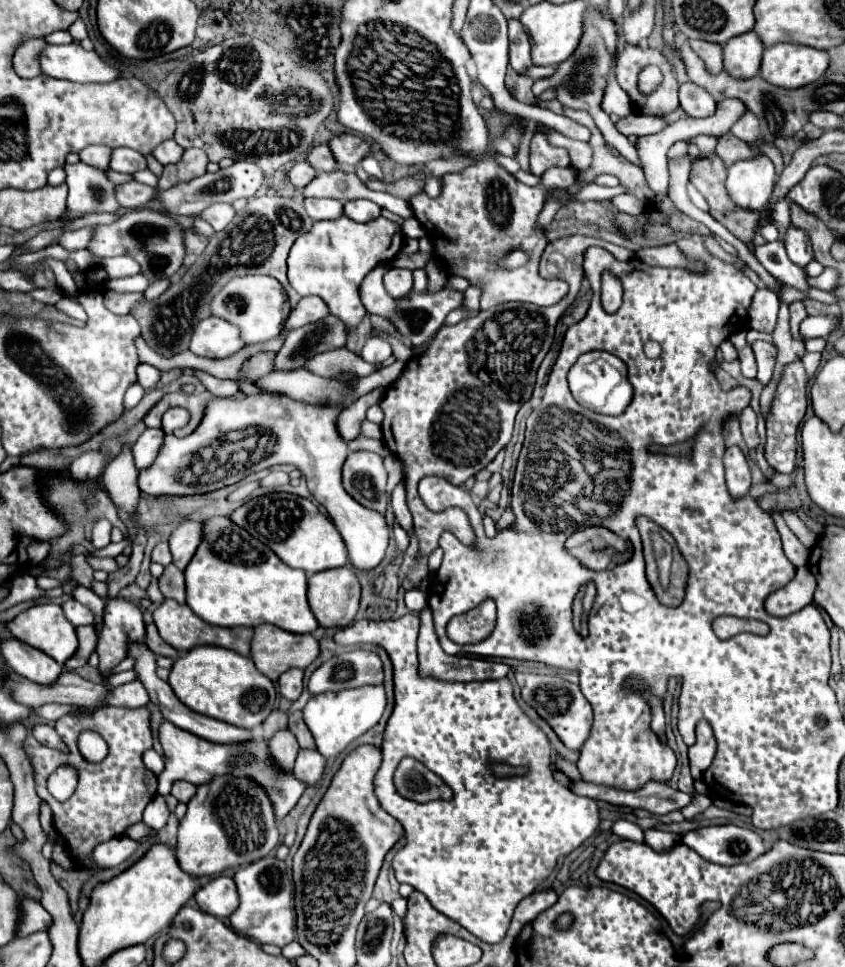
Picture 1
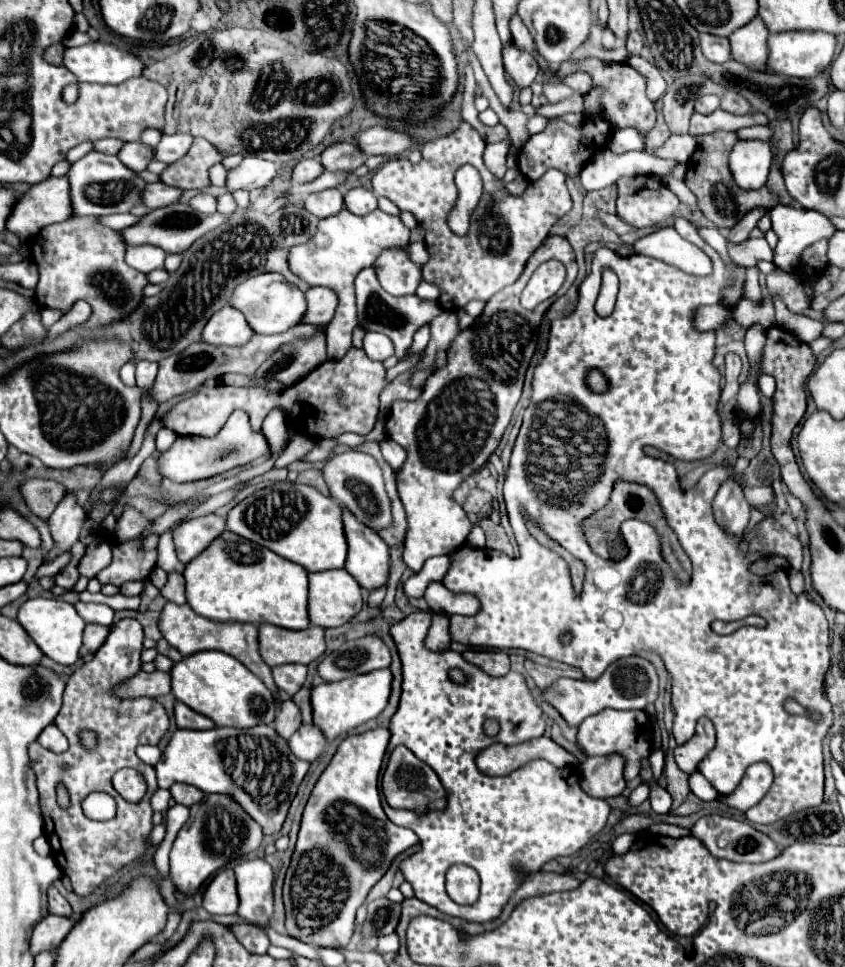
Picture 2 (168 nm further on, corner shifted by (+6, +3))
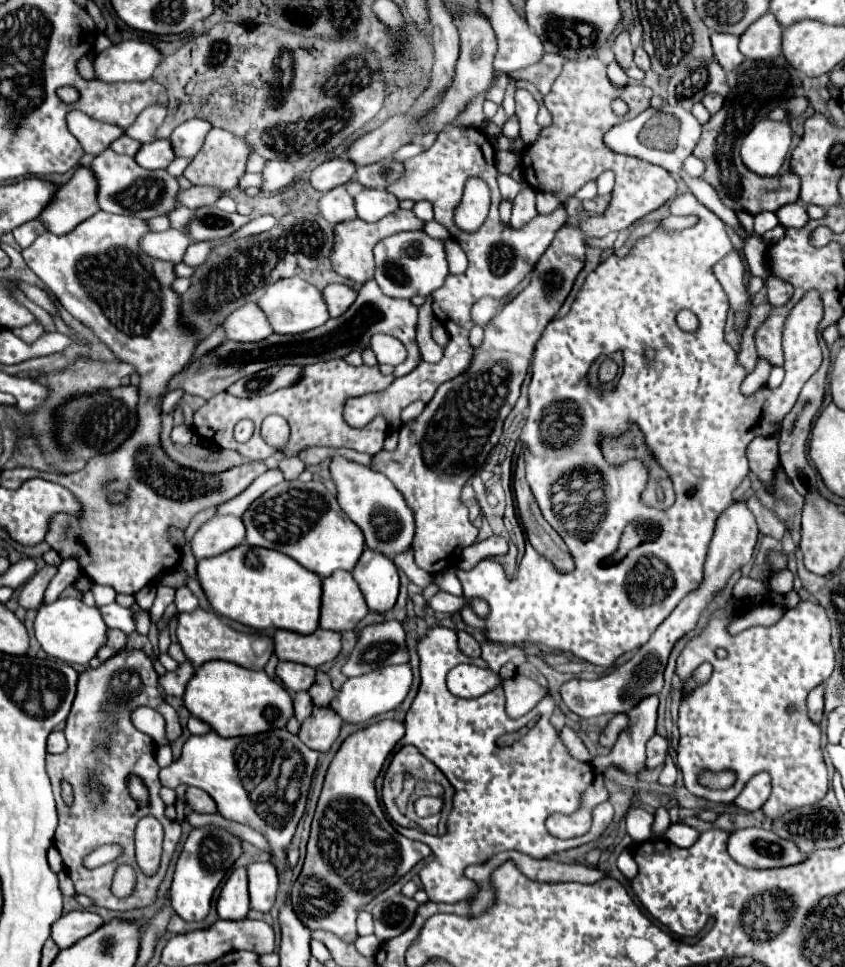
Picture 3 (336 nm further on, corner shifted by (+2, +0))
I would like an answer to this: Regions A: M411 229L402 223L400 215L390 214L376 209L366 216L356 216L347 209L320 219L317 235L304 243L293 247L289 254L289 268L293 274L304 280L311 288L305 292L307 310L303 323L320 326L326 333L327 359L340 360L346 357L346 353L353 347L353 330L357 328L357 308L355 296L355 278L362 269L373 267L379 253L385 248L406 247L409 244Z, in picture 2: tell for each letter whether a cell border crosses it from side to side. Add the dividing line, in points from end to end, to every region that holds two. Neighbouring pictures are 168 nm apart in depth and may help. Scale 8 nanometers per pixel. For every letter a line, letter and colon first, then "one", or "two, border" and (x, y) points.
A: two, border (310, 286), (323, 285), (329, 287), (337, 296), (338, 303), (334, 315), (323, 329)

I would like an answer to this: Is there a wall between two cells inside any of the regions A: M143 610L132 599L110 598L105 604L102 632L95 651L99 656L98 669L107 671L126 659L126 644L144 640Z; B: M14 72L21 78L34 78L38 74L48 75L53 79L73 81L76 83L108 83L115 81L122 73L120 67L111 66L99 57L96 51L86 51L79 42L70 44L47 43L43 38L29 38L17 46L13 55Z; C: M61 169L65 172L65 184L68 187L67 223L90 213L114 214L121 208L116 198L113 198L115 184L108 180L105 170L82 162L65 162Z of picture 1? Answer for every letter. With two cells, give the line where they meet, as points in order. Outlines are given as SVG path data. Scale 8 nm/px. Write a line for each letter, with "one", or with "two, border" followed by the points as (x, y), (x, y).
A: one
B: two, border (46, 42), (36, 58), (41, 73)
C: one

